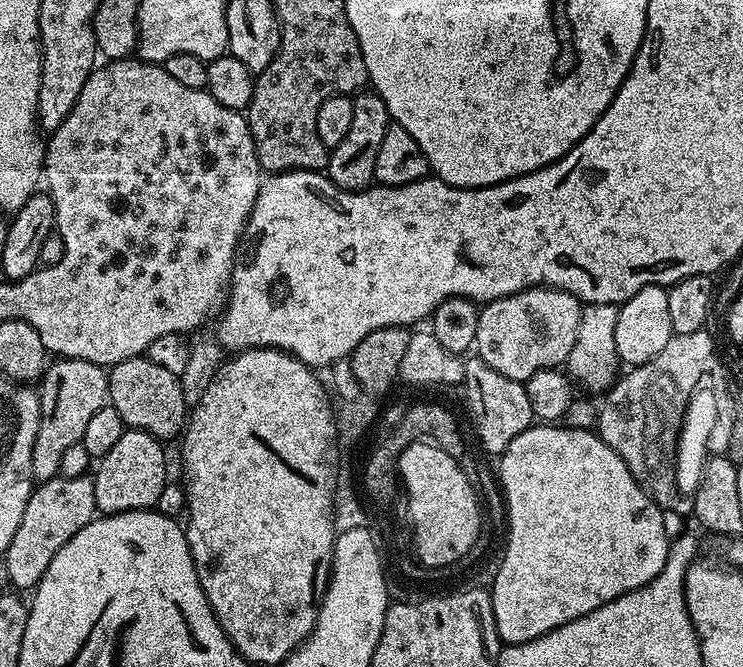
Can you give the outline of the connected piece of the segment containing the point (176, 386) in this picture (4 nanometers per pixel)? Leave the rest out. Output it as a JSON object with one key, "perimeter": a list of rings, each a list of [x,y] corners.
{"perimeter":[[[147,355],[135,356],[126,362],[111,365],[108,399],[129,429],[148,432],[157,440],[167,442],[181,435],[190,412],[189,401],[188,404],[184,401],[184,388],[180,383],[181,377],[166,370],[159,360],[150,360]]]}

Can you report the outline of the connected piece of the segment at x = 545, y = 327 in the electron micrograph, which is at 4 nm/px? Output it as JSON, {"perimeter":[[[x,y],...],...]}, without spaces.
{"perimeter":[[[547,286],[527,288],[487,301],[478,314],[475,355],[490,370],[498,370],[498,374],[521,382],[538,374],[538,370],[560,368],[570,350],[574,350],[581,307],[574,294]]]}

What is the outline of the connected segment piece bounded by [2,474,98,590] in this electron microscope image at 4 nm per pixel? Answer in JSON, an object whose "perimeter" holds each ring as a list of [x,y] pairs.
{"perimeter":[[[57,474],[50,480],[37,483],[30,494],[30,502],[26,502],[22,522],[18,522],[18,530],[14,533],[14,542],[10,542],[6,554],[2,557],[4,572],[8,575],[9,582],[12,583],[9,585],[16,590],[35,589],[42,574],[46,574],[46,569],[50,567],[50,562],[54,562],[54,554],[58,554],[58,550],[62,550],[62,546],[66,546],[66,542],[70,542],[70,538],[74,538],[74,534],[78,534],[78,530],[85,528],[90,521],[96,519],[97,515],[94,502],[94,482],[91,475],[66,478]]]}

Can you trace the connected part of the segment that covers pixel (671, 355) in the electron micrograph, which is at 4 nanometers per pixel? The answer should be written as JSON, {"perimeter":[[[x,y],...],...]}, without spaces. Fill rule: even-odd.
{"perimeter":[[[711,331],[678,334],[666,342],[658,358],[629,367],[607,389],[608,401],[599,405],[600,417],[596,423],[598,435],[626,462],[630,474],[642,486],[649,498],[665,513],[688,516],[693,501],[679,492],[675,482],[676,440],[686,414],[688,389],[696,381],[697,373],[713,365],[712,352],[718,348]]]}

